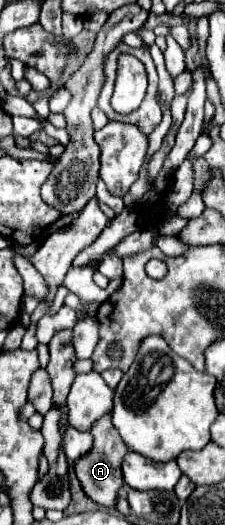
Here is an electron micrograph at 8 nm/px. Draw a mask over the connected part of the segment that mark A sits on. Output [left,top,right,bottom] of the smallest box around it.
[74,414,130,506]

